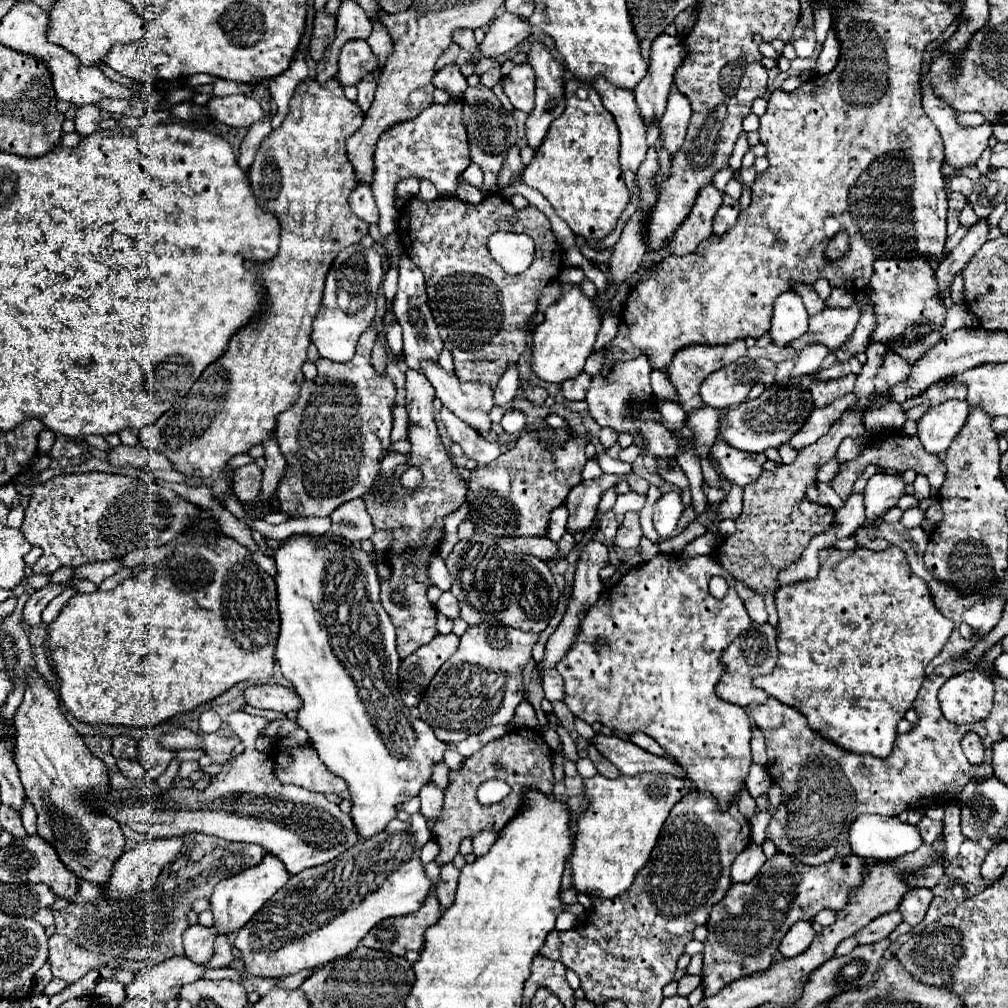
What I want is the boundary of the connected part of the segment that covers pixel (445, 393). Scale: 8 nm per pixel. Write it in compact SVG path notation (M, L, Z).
M425 365L425 375L445 407L477 433L491 433L489 409L485 407L493 407L493 389L487 383L463 383L455 375L445 373L439 365Z

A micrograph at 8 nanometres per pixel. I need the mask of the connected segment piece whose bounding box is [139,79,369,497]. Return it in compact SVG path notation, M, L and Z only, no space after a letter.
M329 79L325 85L319 85L317 81L301 81L297 85L295 95L289 101L285 121L279 129L271 131L267 139L263 139L257 157L247 171L259 207L275 215L281 227L281 245L273 259L261 263L245 261L245 267L261 279L267 293L267 307L259 313L257 323L239 329L229 339L225 355L201 373L183 399L139 433L143 447L163 453L177 471L195 477L189 485L209 485L215 497L221 497L221 493L231 485L231 471L225 469L227 459L235 453L247 453L251 445L263 443L275 429L277 415L289 409L293 399L297 399L299 387L305 381L301 365L307 359L307 347L311 343L309 331L313 331L313 319L321 305L329 265L345 245L359 243L369 229L369 223L359 219L349 205L349 195L357 187L357 177L345 155L345 141L361 127L361 123L361 107L343 95L343 87L337 79Z

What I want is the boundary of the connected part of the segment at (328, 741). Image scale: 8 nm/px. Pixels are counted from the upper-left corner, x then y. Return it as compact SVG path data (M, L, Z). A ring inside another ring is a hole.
M303 533L287 537L275 549L273 557L275 557L275 569L277 569L275 585L277 585L277 605L279 605L279 617L281 617L281 631L279 631L279 639L277 639L277 645L275 645L275 657L277 657L277 663L281 667L283 677L293 683L295 691L299 693L299 697L303 701L303 707L299 709L299 715L297 715L297 723L303 729L309 731L309 741L317 749L321 761L329 767L329 771L333 771L335 775L339 775L347 781L347 789L351 791L351 801L353 801L351 817L355 821L359 837L369 839L369 837L377 835L379 831L383 831L391 819L395 819L395 815L397 815L395 805L405 801L401 797L401 793L405 793L407 799L419 793L423 783L431 777L431 765L439 763L443 759L443 753L449 747L435 737L433 729L425 721L413 717L409 713L409 707L401 701L399 677L397 677L397 669L399 669L401 659L395 651L395 627L393 627L389 615L385 613L385 609L381 607L381 601L379 601L379 575L377 575L377 567L375 567L373 559L359 547L345 545L345 543L335 543L335 541L319 543L315 537L303 535Z

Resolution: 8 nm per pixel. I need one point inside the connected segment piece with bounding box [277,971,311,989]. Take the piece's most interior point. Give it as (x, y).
(294, 981)

